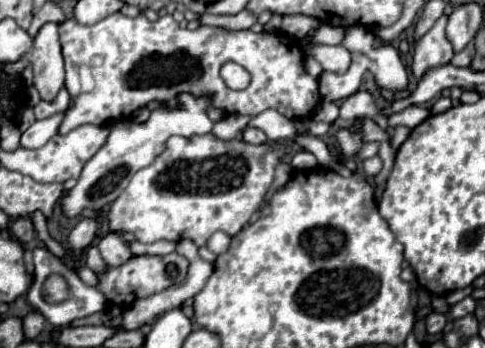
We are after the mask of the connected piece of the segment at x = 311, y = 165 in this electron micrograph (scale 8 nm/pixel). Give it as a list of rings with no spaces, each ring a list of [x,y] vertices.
[[[299,151],[299,153],[293,157],[291,165],[293,165],[295,171],[313,171],[313,169],[317,169],[317,159],[315,159],[315,155],[309,153],[309,151]]]

